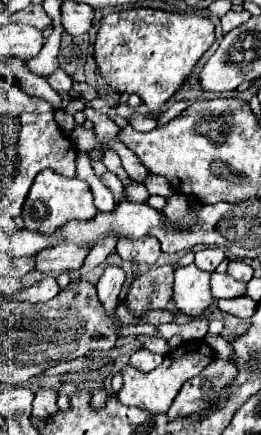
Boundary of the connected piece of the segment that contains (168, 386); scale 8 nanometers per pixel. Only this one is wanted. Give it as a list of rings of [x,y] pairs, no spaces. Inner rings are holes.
[[[191,340],[191,342],[183,342],[181,346],[177,346],[175,350],[171,350],[165,360],[151,372],[141,372],[129,366],[121,368],[121,376],[123,376],[123,386],[117,394],[119,402],[125,406],[135,406],[141,410],[147,410],[151,414],[165,414],[167,408],[173,404],[177,392],[181,390],[181,386],[197,376],[203,368],[207,368],[213,362],[213,350],[209,348],[209,344],[205,340]]]

